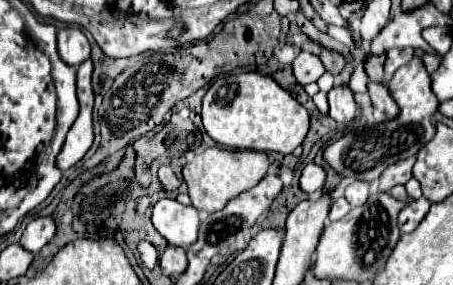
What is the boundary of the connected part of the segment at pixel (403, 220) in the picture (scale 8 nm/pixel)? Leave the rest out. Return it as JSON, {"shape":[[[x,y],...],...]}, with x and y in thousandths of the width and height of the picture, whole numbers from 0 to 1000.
{"shape":[[[927,695],[927,702],[909,709],[905,723],[896,723],[892,744],[883,744],[883,758],[879,758],[883,807],[887,814],[909,814],[932,779],[932,765],[945,751],[945,737],[949,737],[949,709],[936,702],[936,695]]]}

